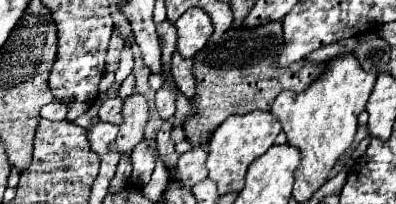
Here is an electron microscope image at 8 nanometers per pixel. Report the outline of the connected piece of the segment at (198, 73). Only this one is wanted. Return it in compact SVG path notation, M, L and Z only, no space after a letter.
M267 23L263 27L255 27L255 29L229 29L225 31L225 35L221 35L215 43L207 43L203 47L203 51L199 51L199 55L195 55L193 59L193 77L197 81L197 91L191 97L191 105L195 109L195 113L191 117L185 119L183 129L187 135L187 141L191 145L199 145L201 141L209 139L209 133L213 133L227 117L231 115L243 115L243 113L251 113L251 111L269 111L269 107L273 105L275 97L285 91L303 91L305 87L309 87L317 75L321 75L323 65L317 63L309 63L309 61L299 61L293 63L289 67L277 67L277 55L283 49L283 29L281 23Z

